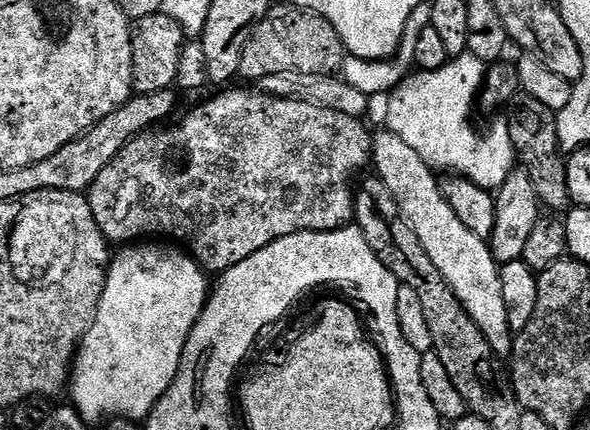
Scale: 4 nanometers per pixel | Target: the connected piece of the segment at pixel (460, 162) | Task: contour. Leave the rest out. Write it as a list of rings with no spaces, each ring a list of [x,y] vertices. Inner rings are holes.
[[[470,55],[456,57],[437,71],[415,71],[395,89],[388,99],[386,128],[393,135],[405,139],[408,147],[413,147],[421,159],[436,171],[446,171],[467,181],[477,183],[477,187],[497,191],[509,179],[511,170],[516,168],[517,158],[513,139],[509,139],[506,120],[499,119],[491,125],[491,130],[482,137],[471,122],[471,108],[485,85],[488,66],[479,58]]]

